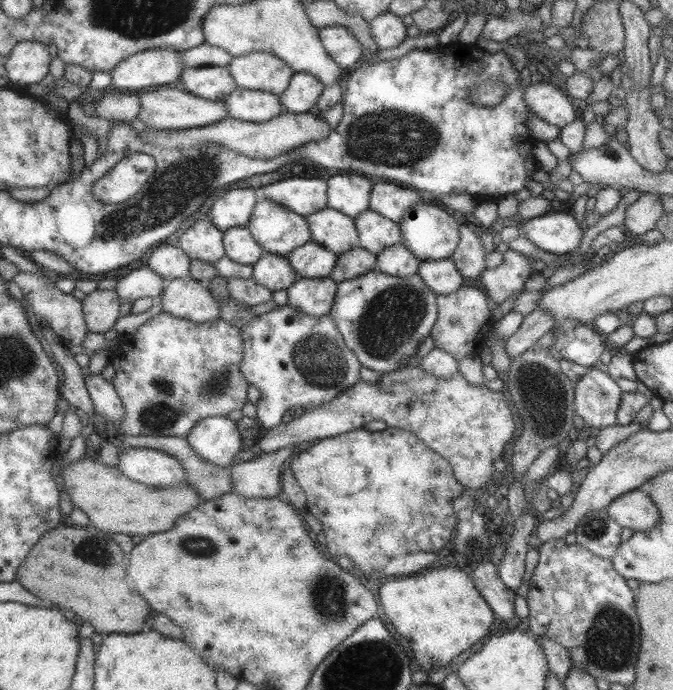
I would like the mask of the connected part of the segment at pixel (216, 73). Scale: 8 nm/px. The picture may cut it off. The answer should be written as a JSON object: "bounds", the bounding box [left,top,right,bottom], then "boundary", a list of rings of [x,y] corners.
{"bounds":[179,67,236,102],"boundary":[[[227,67],[184,68],[179,76],[183,91],[210,102],[223,102],[236,87]]]}

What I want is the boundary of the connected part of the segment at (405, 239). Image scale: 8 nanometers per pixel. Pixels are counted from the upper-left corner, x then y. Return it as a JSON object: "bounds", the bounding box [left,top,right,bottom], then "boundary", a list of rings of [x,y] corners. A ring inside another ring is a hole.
{"bounds":[397,202,460,261],"boundary":[[[417,202],[405,211],[397,224],[402,236],[399,243],[420,261],[449,259],[459,240],[460,221],[445,207]]]}

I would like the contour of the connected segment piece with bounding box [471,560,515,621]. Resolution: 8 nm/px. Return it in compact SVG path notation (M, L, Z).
M490 560L477 564L471 572L474 587L485 599L489 608L495 613L495 617L503 621L515 616L513 612L513 597L515 592L507 588L497 574L496 566Z

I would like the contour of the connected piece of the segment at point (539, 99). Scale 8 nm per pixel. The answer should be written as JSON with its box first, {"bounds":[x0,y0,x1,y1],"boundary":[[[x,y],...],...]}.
{"bounds":[523,81,575,128],"boundary":[[[540,81],[538,83],[528,85],[523,94],[523,101],[530,112],[547,124],[553,124],[559,128],[573,122],[575,114],[570,102],[571,98],[551,84]]]}

